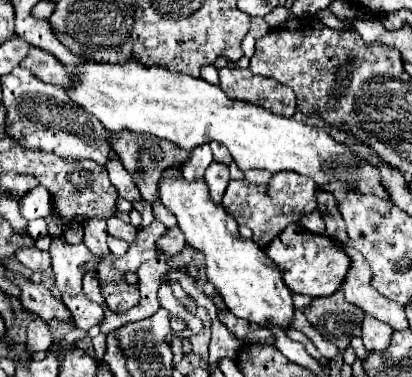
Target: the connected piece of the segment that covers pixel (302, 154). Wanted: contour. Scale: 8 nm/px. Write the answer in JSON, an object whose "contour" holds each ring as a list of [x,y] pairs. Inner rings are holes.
{"contour":[[[136,60],[126,64],[98,64],[86,62],[74,72],[74,86],[66,90],[68,96],[94,114],[108,130],[134,130],[148,132],[158,138],[170,140],[184,150],[200,144],[224,144],[240,170],[268,170],[272,174],[290,170],[312,178],[322,190],[342,200],[348,190],[388,198],[380,172],[370,162],[338,144],[324,128],[284,118],[252,102],[232,100],[220,86],[212,86],[202,78],[176,76],[160,66],[142,66]]]}

